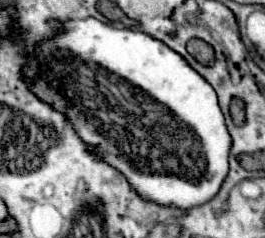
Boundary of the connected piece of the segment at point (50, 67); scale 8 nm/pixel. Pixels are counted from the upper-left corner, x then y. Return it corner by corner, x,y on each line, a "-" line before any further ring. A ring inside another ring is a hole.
85,18
85,20
55,20
55,36
41,40
35,48
35,54
31,56
29,64
23,66
23,76
29,80
29,88
31,92
45,104
51,104
57,112
61,112
63,116
67,116
67,120
73,124
73,130
77,132
79,140
87,146
89,152
97,152
97,156
101,160
105,160
109,166
113,166
115,170
119,170
131,190
141,196
147,202
159,204
159,206
173,206
173,208
181,208
181,210
189,210
195,206
201,206
205,202
209,202
221,188
227,172
229,172
229,152
231,152
231,136
227,132
225,126
225,116
219,108
219,100
217,94
213,90
213,86
197,72
189,66
189,62
175,50
171,50
167,44
163,44
161,40
153,38
151,34
139,32
139,30
129,30
129,28
115,28
107,22
101,22
97,18

